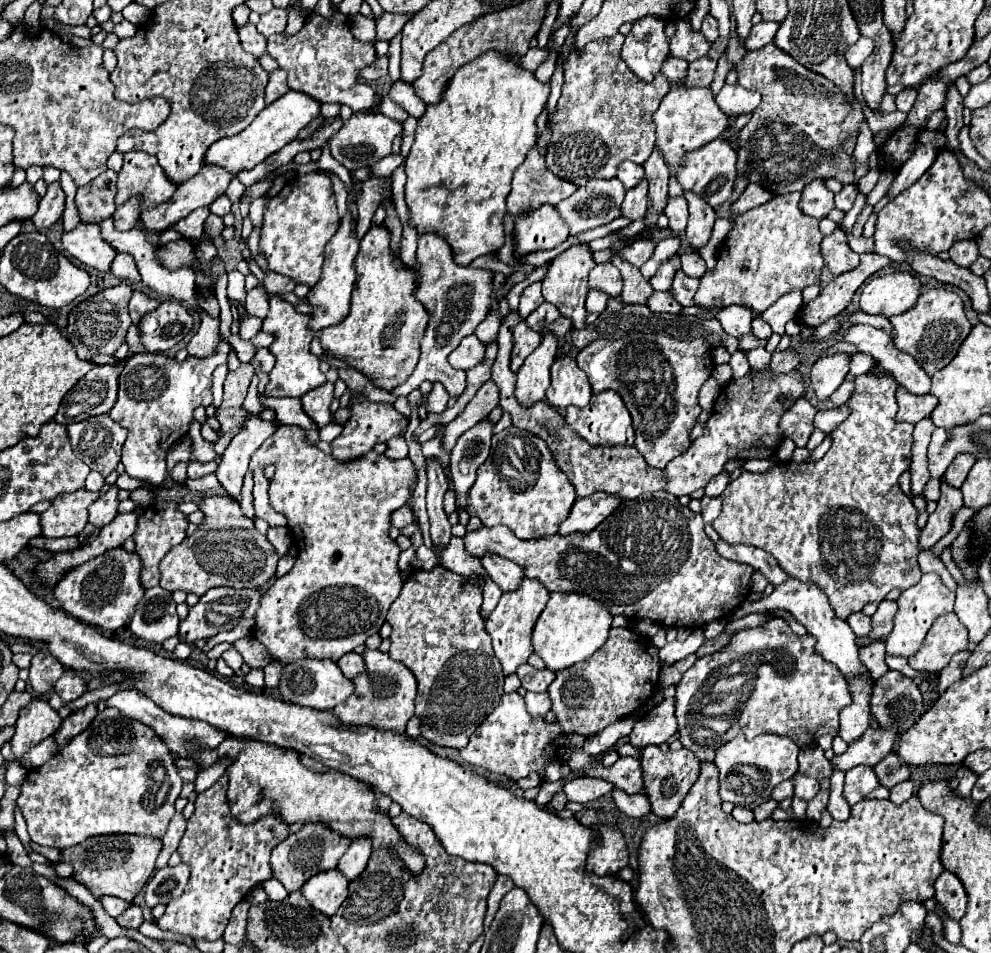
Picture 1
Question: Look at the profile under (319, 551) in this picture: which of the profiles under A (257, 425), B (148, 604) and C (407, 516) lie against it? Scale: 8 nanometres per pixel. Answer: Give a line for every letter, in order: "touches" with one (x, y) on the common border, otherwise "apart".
A: touches (259, 447)
B: apart
C: touches (392, 513)

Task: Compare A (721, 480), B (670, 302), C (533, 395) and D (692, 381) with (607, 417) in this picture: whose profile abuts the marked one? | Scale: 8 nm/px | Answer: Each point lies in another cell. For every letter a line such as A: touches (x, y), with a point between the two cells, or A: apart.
A: apart
B: apart
C: apart
D: touches (625, 407)

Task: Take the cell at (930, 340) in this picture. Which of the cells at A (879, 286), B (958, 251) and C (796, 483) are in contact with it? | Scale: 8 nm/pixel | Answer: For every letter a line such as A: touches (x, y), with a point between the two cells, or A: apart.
A: touches (908, 309)
B: apart
C: apart

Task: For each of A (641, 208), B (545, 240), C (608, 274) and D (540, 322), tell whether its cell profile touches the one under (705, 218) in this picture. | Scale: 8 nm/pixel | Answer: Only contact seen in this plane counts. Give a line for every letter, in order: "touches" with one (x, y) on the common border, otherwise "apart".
A: apart
B: apart
C: apart
D: apart

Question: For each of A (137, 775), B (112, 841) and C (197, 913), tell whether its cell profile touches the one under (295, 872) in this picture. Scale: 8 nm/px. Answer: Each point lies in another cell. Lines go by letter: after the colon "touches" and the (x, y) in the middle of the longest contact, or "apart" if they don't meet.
A: apart
B: apart
C: touches (271, 852)

